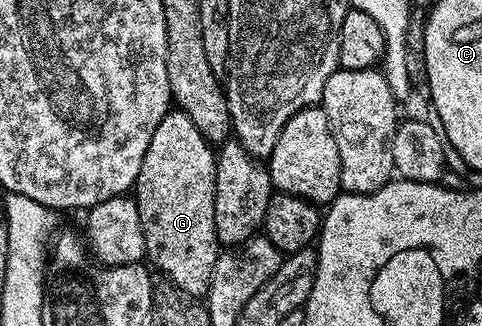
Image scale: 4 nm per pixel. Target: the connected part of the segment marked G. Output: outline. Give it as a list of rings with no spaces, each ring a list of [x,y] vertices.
[[[169,110],[165,118],[161,118],[157,130],[153,130],[149,150],[145,150],[145,158],[133,189],[133,199],[139,208],[141,230],[147,247],[146,259],[152,265],[155,263],[161,271],[167,272],[171,279],[168,281],[180,292],[196,298],[206,297],[207,287],[213,278],[213,266],[221,251],[213,222],[216,155],[216,149],[208,144],[201,130],[193,126],[193,118],[181,111]]]

